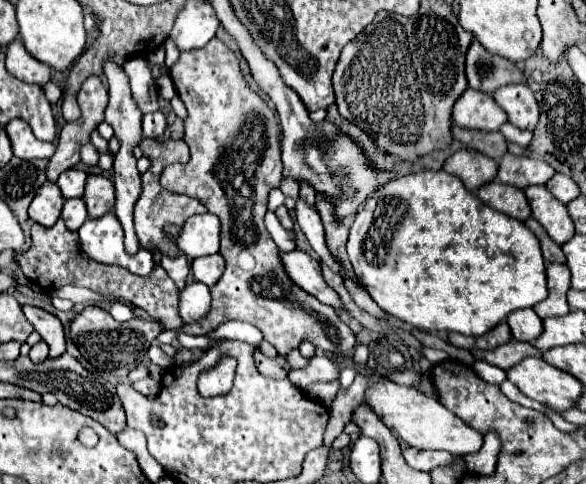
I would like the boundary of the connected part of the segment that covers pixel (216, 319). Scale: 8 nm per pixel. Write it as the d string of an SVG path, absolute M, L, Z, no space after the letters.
M217 37L209 41L203 49L195 49L191 53L181 53L179 61L169 69L169 77L175 83L177 95L185 103L189 117L185 119L185 143L189 145L191 159L185 165L169 165L161 173L161 185L167 191L183 193L189 197L197 197L209 213L217 215L221 221L221 249L219 255L225 257L225 273L211 287L211 311L205 319L185 325L183 331L189 335L205 335L217 329L225 321L247 321L261 329L263 339L269 341L281 357L287 357L289 351L297 349L303 339L315 343L315 347L325 353L335 355L351 355L355 351L355 335L353 331L339 321L333 307L317 301L303 289L299 289L283 271L279 261L279 249L271 235L263 225L263 215L267 211L267 193L273 187L279 187L283 165L281 151L277 143L277 121L273 111L265 105L265 101L249 89L243 73L239 69L239 61L235 53L221 43Z

